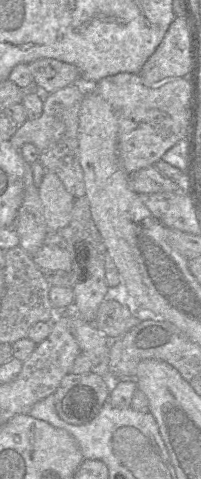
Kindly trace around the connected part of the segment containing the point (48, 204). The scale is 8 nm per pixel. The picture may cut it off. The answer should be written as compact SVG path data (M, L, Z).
M46 171L38 192L47 229L56 231L66 227L71 221L75 198L61 180L54 173Z

